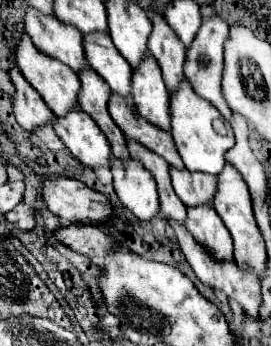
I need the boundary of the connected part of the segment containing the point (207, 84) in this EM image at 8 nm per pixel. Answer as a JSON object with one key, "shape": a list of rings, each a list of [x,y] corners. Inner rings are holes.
{"shape":[[[212,16],[212,18],[204,18],[202,20],[202,26],[200,26],[200,32],[196,34],[196,38],[192,40],[192,44],[188,46],[188,52],[186,52],[186,62],[184,62],[184,76],[186,80],[194,86],[196,94],[200,94],[202,98],[206,98],[208,102],[212,102],[220,114],[230,120],[232,118],[232,110],[228,108],[224,96],[222,96],[222,90],[220,90],[220,80],[222,80],[222,46],[228,38],[228,24],[220,18],[220,16]]]}

